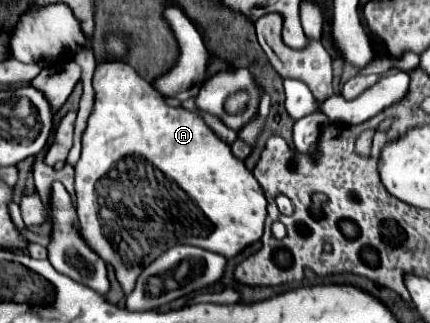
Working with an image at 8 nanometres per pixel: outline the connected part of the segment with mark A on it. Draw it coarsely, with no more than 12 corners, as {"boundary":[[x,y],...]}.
{"boundary":[[95,68],[83,238],[125,294],[179,244],[261,240],[267,200],[199,114]]}

